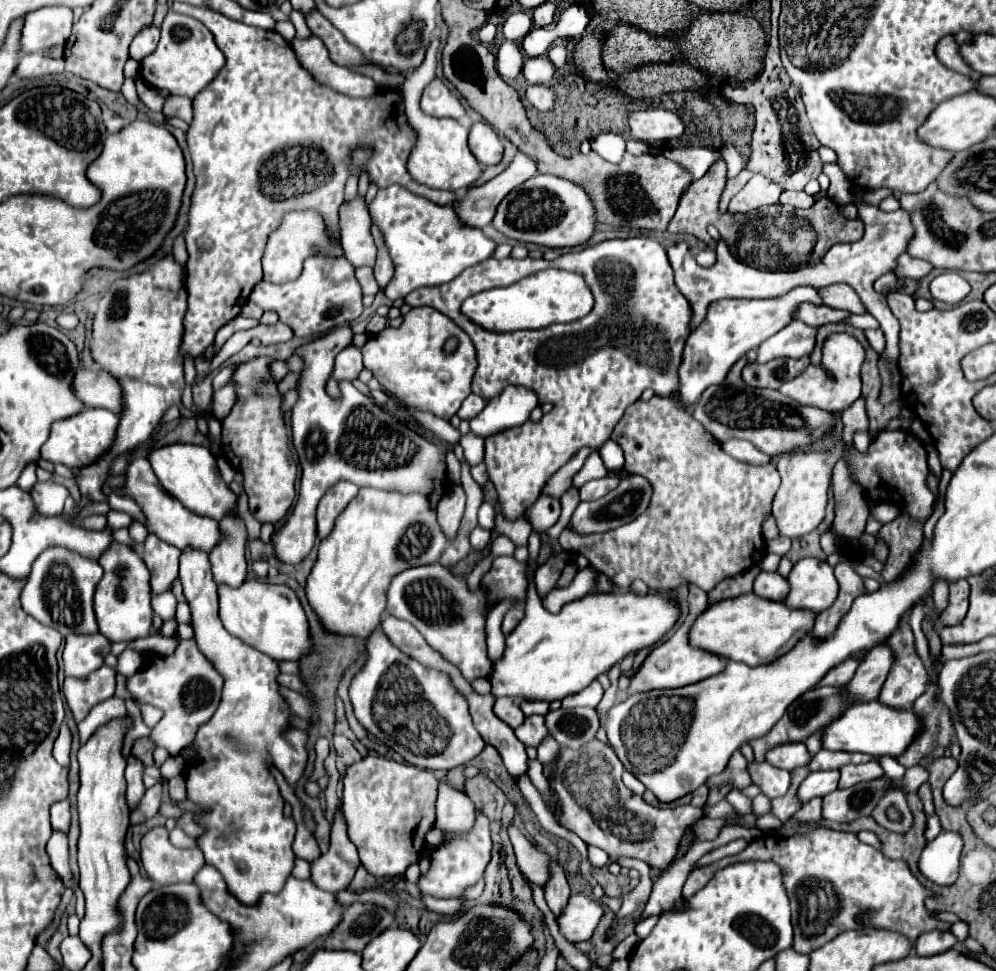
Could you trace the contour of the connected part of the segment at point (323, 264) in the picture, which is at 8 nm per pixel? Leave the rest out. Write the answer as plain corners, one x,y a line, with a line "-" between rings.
308,257
304,271
298,279
274,285
260,281
250,293
250,301
264,311
276,311
280,321
286,323
296,337
324,335
334,327
346,325
362,315
362,289
354,277
354,265
346,257

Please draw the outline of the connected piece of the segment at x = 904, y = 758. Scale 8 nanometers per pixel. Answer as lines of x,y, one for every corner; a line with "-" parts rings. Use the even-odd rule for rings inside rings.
936,681
930,683
926,693
914,703
914,711
918,711
926,729
922,731
922,737
918,737
918,741
914,741
914,745
898,757
898,762
906,769
917,765
923,757
929,755
938,742
939,746
948,748
954,733
950,709
938,697

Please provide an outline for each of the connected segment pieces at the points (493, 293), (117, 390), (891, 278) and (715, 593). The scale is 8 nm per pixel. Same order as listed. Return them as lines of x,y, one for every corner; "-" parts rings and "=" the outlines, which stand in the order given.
546,269
508,287
496,287
476,293
462,303
460,311
482,329
494,333
512,333
520,329
544,329
552,323
570,323
582,319
592,311
592,305
594,297
582,275
560,269
=
102,369
78,371
74,391
86,407
104,407
112,413
122,413
122,387
118,379
=
887,273
884,277
878,277
876,281
874,281
874,289
878,291
878,293
882,293
882,295
888,295
888,293
892,293
892,291
896,291
896,275
892,275
892,273
=
754,565
750,567
748,571
736,575
736,577
730,577
730,579
724,579
720,581
712,591
708,591
708,603
706,607
710,607
714,601
722,601
722,599
730,599
730,597
736,597
736,595
746,595
752,591
754,587
754,579
758,577
760,573
760,567

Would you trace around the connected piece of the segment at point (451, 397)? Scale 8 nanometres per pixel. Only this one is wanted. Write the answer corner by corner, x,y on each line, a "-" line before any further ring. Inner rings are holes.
412,307
398,329
386,327
370,337
362,347
362,355
364,367
408,407
430,411
448,421
470,395
470,383
476,371
476,349
458,325
432,307
-
450,337
458,339
458,347
448,355
444,343

